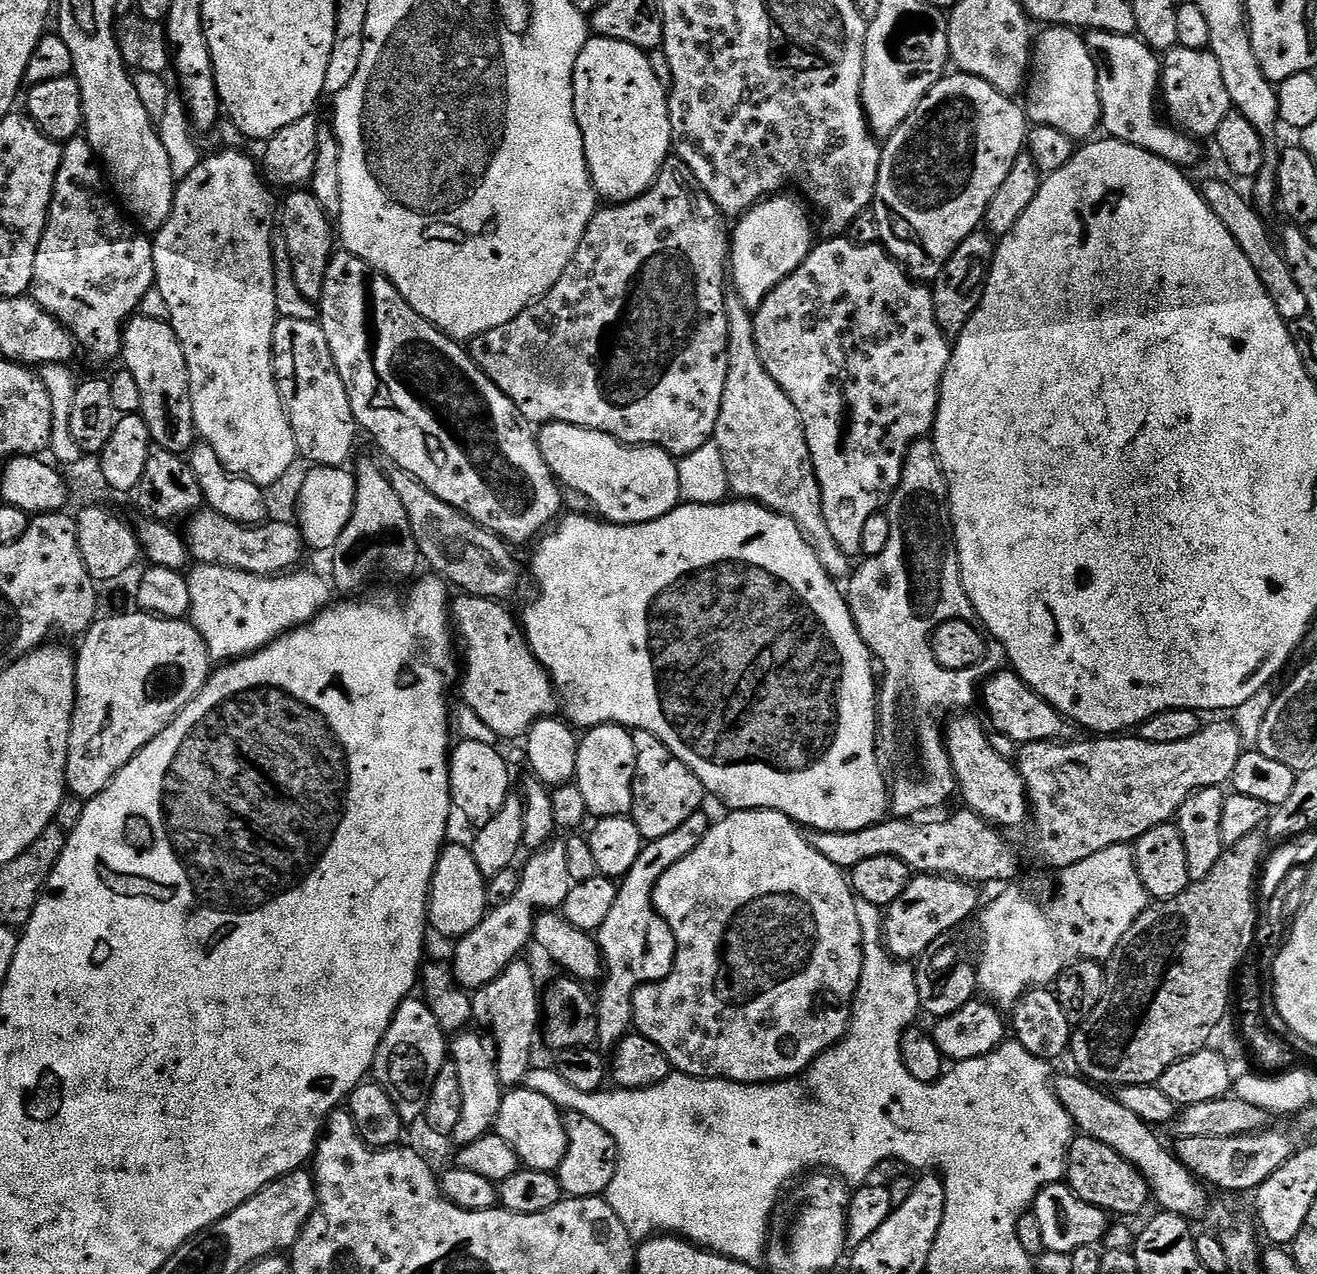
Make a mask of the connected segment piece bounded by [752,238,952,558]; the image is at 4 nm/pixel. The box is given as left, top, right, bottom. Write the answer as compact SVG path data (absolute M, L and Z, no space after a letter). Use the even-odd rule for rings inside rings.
M828 238L825 244L817 243L813 247L798 266L798 270L794 270L794 274L790 274L785 280L778 282L774 290L770 290L767 298L762 301L759 308L755 309L752 325L762 366L770 374L770 378L774 378L778 386L782 386L782 390L788 395L790 402L794 402L800 415L804 437L808 443L810 458L822 494L822 514L826 518L826 527L834 537L834 542L838 542L838 550L842 550L842 554L850 558L859 557L862 546L862 526L866 526L866 518L881 511L891 500L892 492L898 486L904 469L908 447L915 440L927 437L931 433L932 425L936 423L940 387L948 359L952 357L952 349L948 337L942 334L934 318L932 293L923 283L913 280L901 264L892 259L880 244L858 246L846 238Z

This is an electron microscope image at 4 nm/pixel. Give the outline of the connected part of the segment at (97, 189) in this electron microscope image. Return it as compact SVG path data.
M87 139L67 141L63 149L54 182L54 194L48 207L48 221L34 254L34 278L30 296L43 312L53 316L68 332L79 351L81 348L90 359L104 364L107 360L115 361L119 357L124 325L137 315L142 297L155 285L154 250L152 240L139 231L131 219L126 218L106 191L101 165Z

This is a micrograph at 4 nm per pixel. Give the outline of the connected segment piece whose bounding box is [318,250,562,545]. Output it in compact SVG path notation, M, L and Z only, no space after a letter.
M337 251L333 255L332 261L326 266L325 281L322 282L322 294L318 301L318 322L326 334L326 342L330 346L334 366L346 386L346 394L350 398L350 410L354 414L357 425L363 431L365 428L372 435L373 442L393 460L391 463L395 467L418 478L418 482L422 482L426 486L426 490L430 490L435 496L442 498L442 502L466 513L474 522L478 522L501 540L511 542L513 545L524 544L528 539L531 541L537 534L543 533L561 515L561 485L546 466L540 448L536 444L533 429L528 421L516 411L514 402L510 402L510 398L506 398L506 394L502 394L502 390L498 390L498 386L494 386L494 382L490 382L490 378L486 378L484 371L472 361L472 357L466 351L463 343L451 340L445 332L439 332L430 322L426 322L426 318L422 318L422 314L418 314L412 309L410 302L406 302L406 298L402 298L402 294L398 294L395 286L382 273L375 272L366 261L350 251Z

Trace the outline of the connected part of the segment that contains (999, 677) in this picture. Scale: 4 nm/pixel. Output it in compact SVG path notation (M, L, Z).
M1001 670L991 677L983 685L982 700L984 696L984 708L988 711L987 723L995 731L1006 734L1006 738L1014 738L1018 746L1029 744L1030 742L1042 742L1043 740L1059 741L1064 732L1065 717L1060 711L1038 695L1022 677L1016 675L1011 670Z

